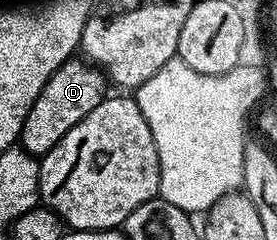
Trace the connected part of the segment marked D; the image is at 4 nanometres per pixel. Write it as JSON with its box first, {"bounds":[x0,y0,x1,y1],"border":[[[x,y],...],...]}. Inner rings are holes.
{"bounds":[20,57,107,157],"border":[[[74,57],[69,59],[55,73],[51,73],[51,81],[43,85],[43,93],[35,97],[35,105],[31,105],[31,113],[27,113],[27,121],[21,130],[20,146],[24,147],[30,155],[40,157],[57,144],[95,105],[99,105],[106,99],[107,80],[98,69],[88,61]]]}

